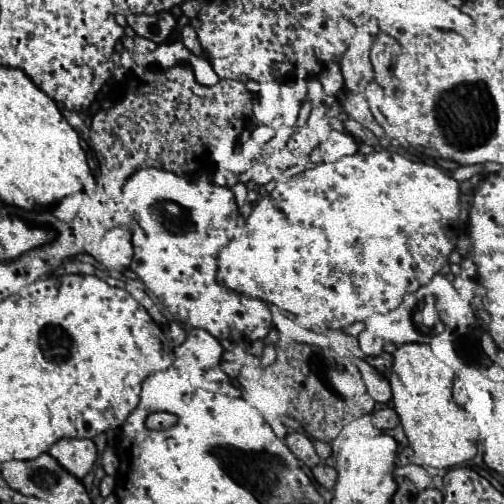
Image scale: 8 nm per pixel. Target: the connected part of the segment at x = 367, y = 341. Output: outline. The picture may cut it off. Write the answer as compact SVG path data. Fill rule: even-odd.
M362 331L358 335L358 343L360 343L360 349L364 355L380 355L382 345L384 345L384 341L376 339L376 335L372 335L370 331Z

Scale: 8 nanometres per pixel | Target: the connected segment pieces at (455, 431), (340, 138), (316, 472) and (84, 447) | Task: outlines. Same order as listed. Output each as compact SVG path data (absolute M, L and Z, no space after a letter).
M404 343L392 357L394 363L388 375L392 403L420 465L452 467L472 459L476 455L476 445L466 435L464 409L452 399L452 369L434 357L430 345L422 343Z
M332 131L330 137L328 137L328 141L322 143L320 149L324 151L324 161L338 161L340 157L354 155L356 149L358 149L358 145L354 143L352 135Z
M320 463L320 465L312 467L312 475L326 489L332 489L334 483L336 483L336 469L334 467L328 467L328 465L322 465Z
M60 439L48 453L76 479L82 479L96 461L96 447L90 439Z

